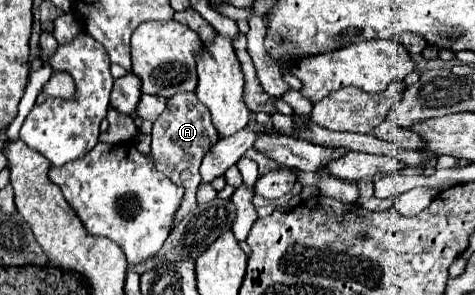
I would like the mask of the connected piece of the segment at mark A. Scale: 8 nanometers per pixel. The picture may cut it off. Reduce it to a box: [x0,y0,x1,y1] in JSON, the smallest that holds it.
[150,93,218,223]

